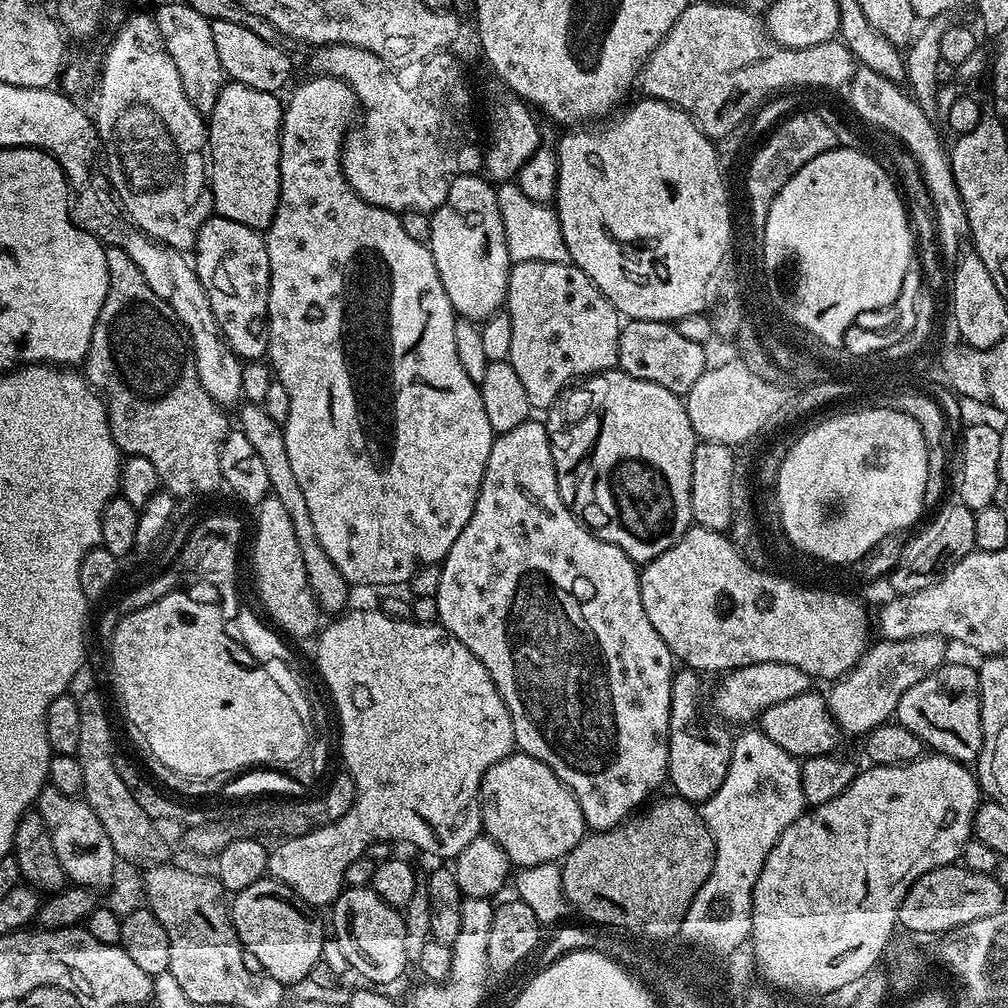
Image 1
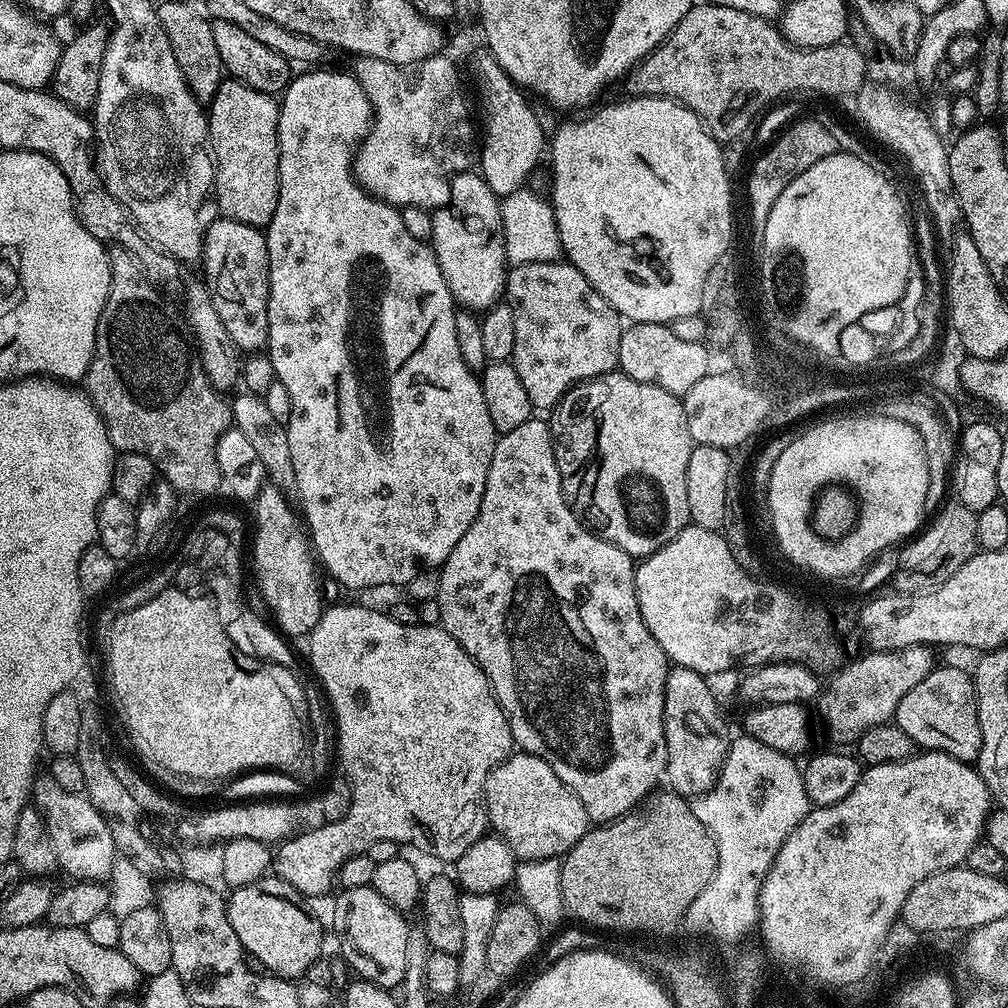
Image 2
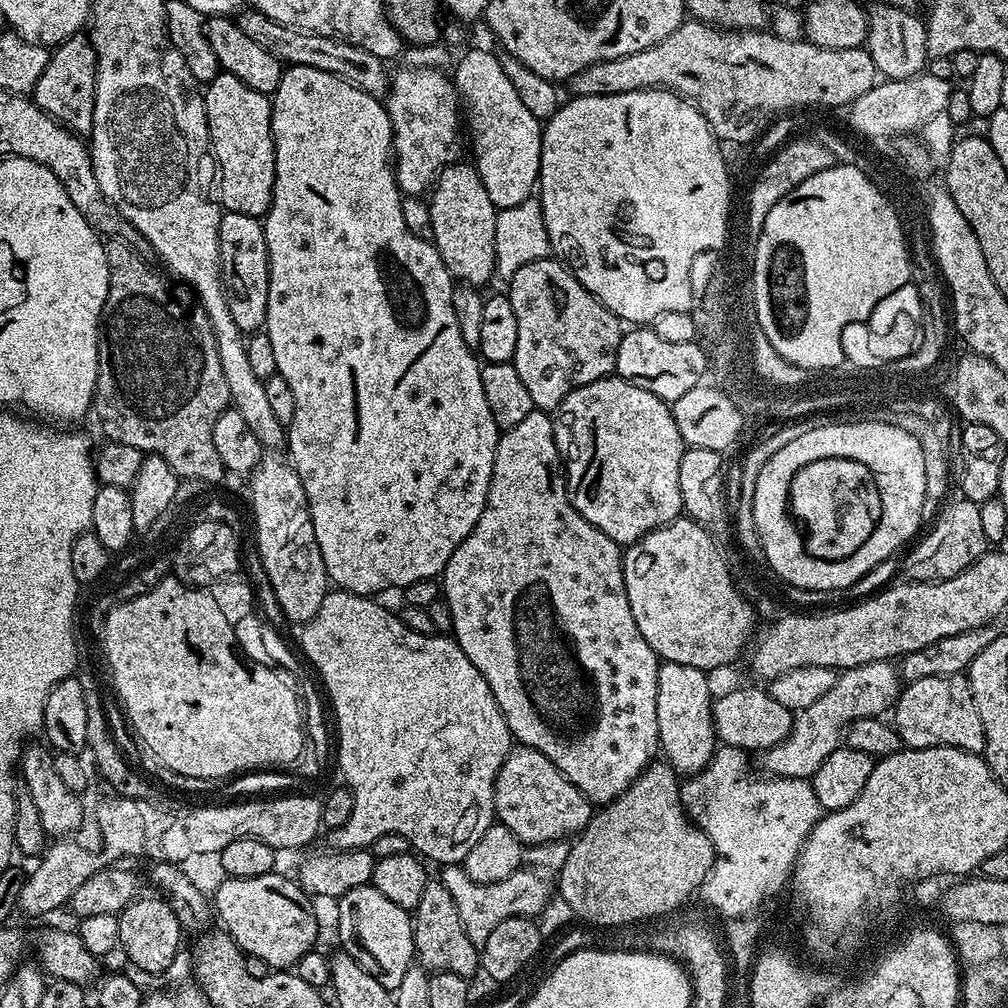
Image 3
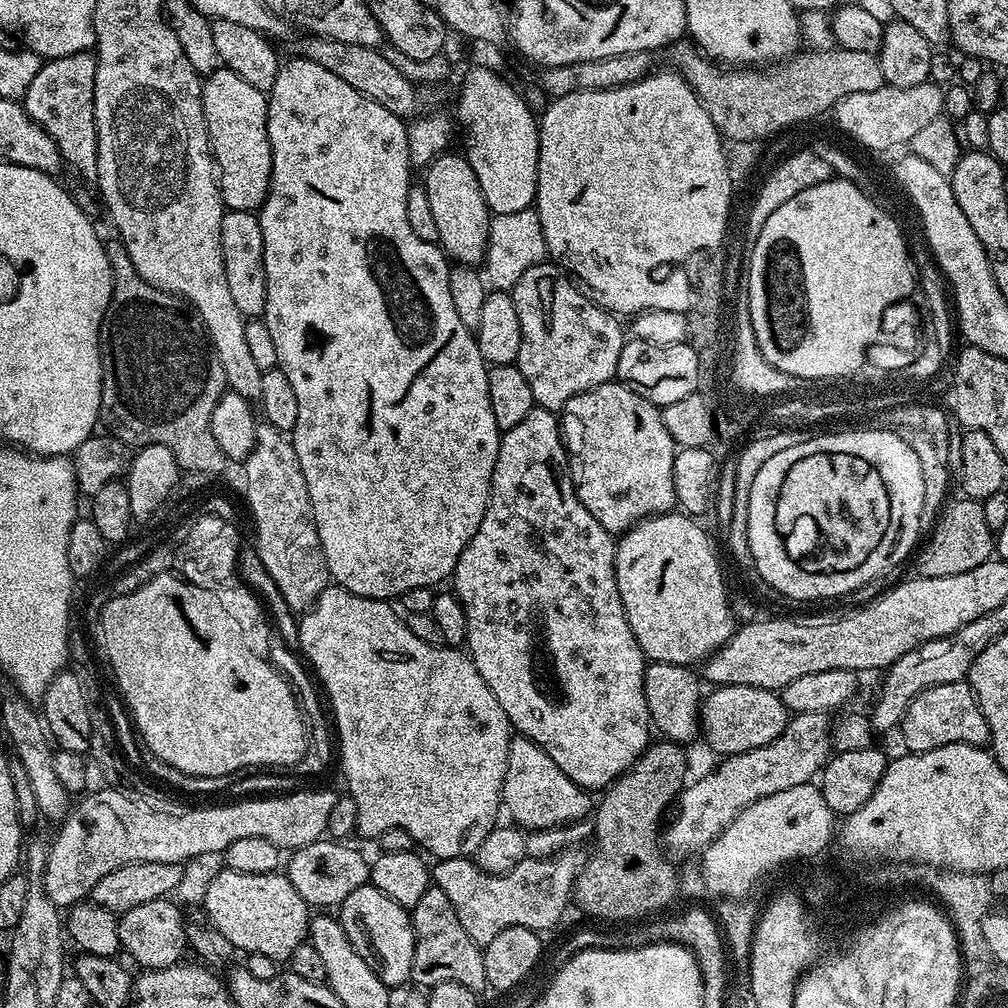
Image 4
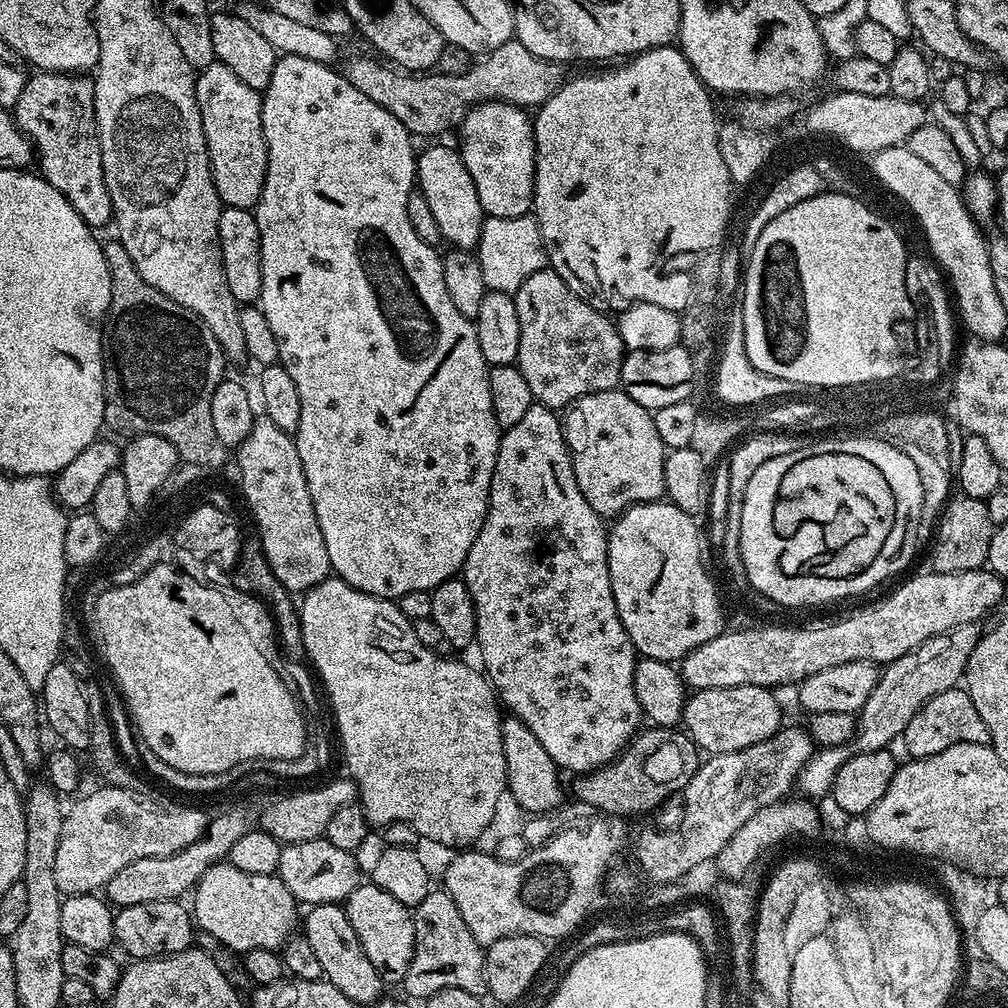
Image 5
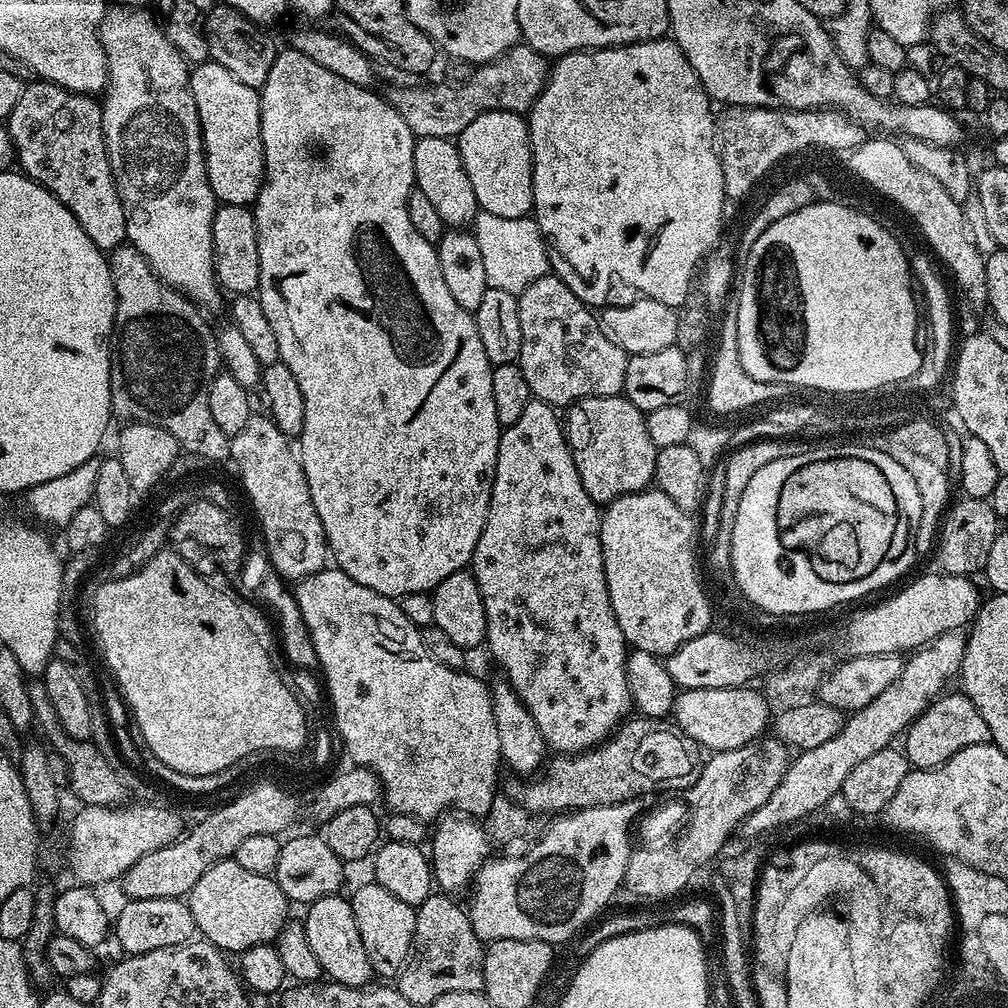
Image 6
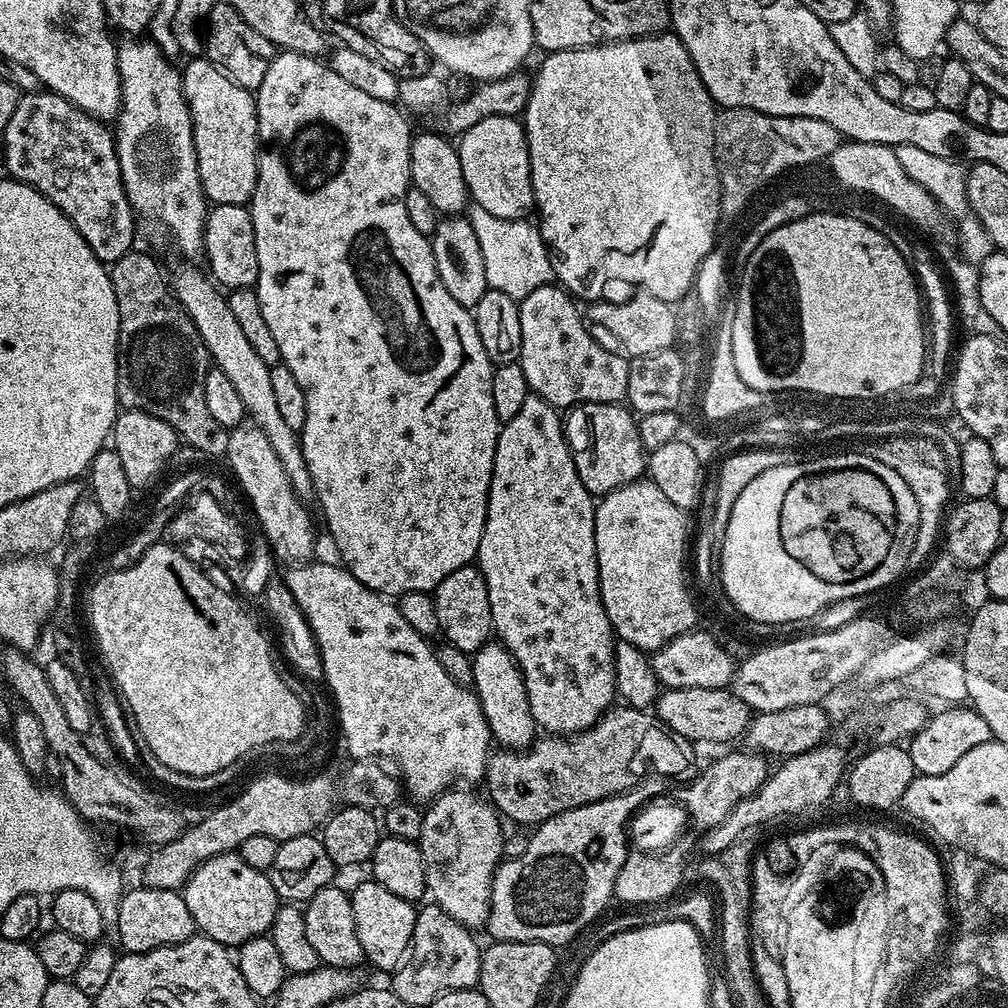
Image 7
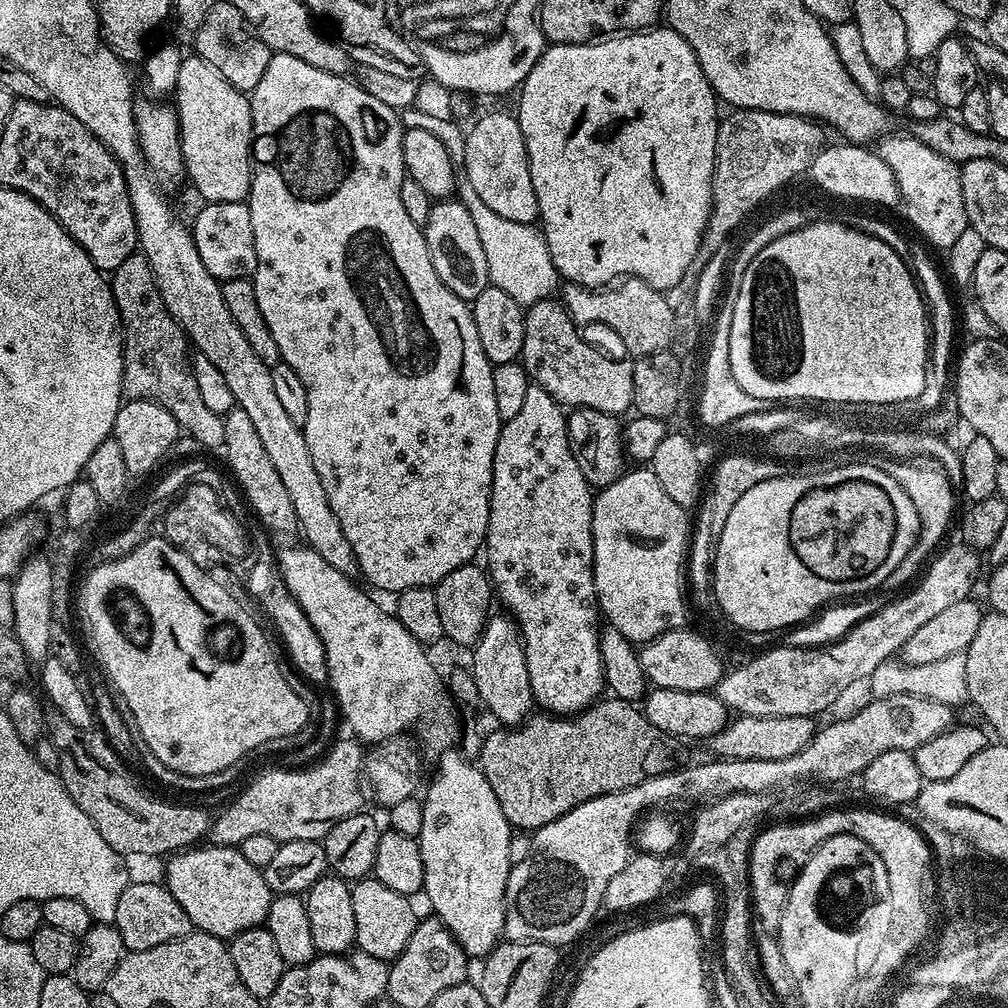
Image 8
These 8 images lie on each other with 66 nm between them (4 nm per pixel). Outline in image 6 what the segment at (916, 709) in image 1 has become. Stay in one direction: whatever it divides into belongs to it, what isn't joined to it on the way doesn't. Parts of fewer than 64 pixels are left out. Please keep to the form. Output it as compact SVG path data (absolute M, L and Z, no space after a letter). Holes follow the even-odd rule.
M949 691L931 701L928 709L903 733L902 751L913 769L937 768L954 758L958 750L991 741L990 726L986 726L982 714L978 714L978 706L974 706L974 702L963 691L955 691Z

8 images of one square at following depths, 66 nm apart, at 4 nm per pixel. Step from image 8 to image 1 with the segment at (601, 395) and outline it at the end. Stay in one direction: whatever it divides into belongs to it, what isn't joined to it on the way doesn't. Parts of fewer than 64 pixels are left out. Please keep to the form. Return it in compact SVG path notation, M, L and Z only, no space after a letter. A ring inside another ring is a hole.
M513 263L506 311L511 327L507 361L518 373L533 409L547 410L573 382L617 367L622 317L575 264Z

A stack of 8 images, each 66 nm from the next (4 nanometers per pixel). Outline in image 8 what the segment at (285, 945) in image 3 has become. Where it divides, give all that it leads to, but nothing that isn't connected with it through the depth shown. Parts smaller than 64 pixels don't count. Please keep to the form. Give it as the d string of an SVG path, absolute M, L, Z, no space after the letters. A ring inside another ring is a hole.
M223 844L204 847L181 850L167 861L166 887L174 894L178 906L186 910L193 929L231 938L242 934L242 930L261 927L268 919L274 895L264 881L263 871L250 866L250 862L242 858L239 847Z

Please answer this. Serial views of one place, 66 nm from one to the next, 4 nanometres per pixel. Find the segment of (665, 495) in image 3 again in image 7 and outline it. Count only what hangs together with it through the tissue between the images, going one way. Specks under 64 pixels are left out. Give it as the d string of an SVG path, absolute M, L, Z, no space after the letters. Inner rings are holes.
M623 403L575 405L564 420L564 437L568 439L578 478L582 478L582 486L586 486L593 497L605 496L645 475L646 451L642 446L640 425Z

